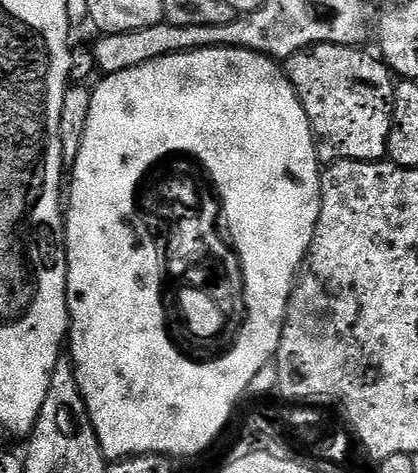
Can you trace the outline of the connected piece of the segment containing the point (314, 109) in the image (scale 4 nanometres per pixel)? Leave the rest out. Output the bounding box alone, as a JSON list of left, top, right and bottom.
[284,44,395,165]

